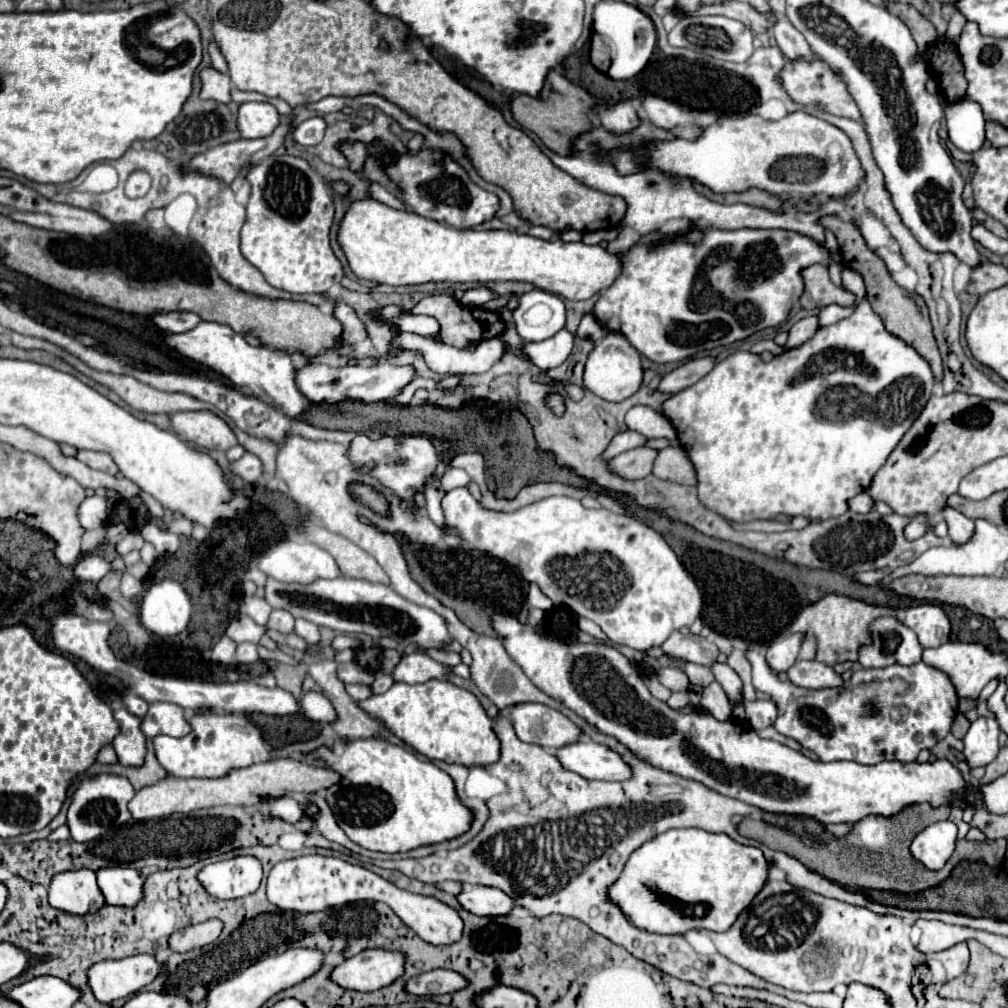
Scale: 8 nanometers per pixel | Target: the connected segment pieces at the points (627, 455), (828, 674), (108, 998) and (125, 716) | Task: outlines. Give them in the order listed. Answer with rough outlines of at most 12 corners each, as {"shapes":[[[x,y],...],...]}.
{"shapes":[[[647,446],[627,450],[609,468],[629,480],[653,470],[659,450]],[[799,660],[787,678],[803,688],[843,684],[831,666]],[[153,954],[91,966],[99,1002],[139,992],[163,972]],[[125,708],[113,712],[119,734],[111,746],[123,766],[139,766],[145,736],[139,718]]]}

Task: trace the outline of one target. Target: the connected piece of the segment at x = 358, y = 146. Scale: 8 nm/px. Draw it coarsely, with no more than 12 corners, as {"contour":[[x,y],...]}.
{"contour":[[361,142],[343,146],[351,170],[361,172],[367,148]]}

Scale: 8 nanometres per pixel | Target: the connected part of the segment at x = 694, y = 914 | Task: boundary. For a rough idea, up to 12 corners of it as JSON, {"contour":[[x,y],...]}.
{"contour":[[673,828],[607,888],[637,928],[725,932],[767,880],[759,848]]}

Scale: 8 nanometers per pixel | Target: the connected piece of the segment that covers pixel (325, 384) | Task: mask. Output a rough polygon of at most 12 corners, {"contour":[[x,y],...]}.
{"contour":[[335,356],[297,368],[311,402],[389,400],[417,378],[411,364],[351,364]]}

